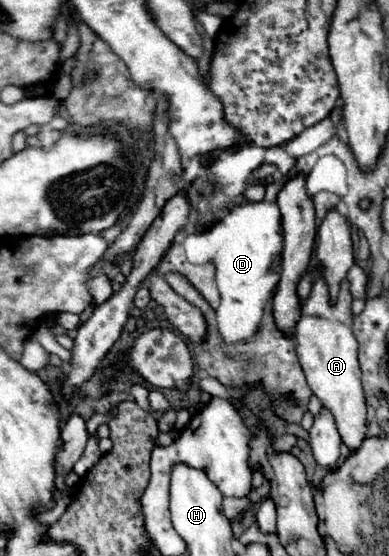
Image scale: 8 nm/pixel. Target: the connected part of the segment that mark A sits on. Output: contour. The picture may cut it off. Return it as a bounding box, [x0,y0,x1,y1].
[292,269,366,451]

